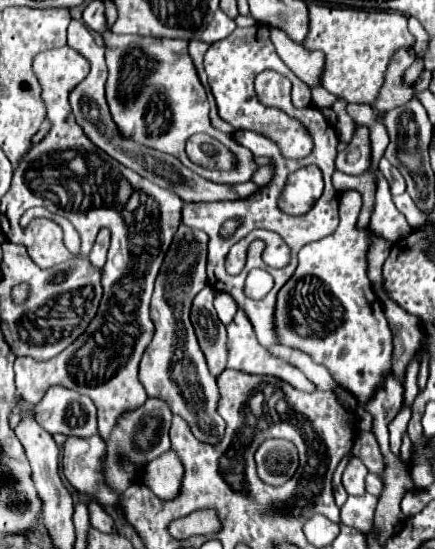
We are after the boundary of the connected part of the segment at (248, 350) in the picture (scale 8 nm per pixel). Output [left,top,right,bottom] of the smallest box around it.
[226,307,316,391]

